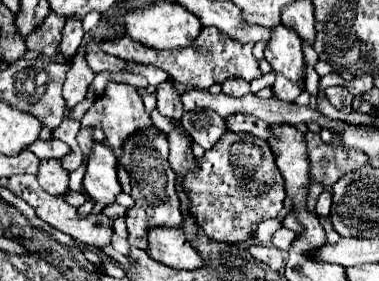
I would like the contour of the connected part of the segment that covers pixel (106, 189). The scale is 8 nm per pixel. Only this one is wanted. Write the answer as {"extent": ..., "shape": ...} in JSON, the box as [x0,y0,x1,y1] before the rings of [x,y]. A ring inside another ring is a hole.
{"extent":[84,143,122,213],"shape":[[[94,143],[92,155],[86,165],[84,189],[94,201],[94,213],[100,213],[102,207],[114,203],[116,195],[122,191],[116,177],[118,159],[104,143]]]}

